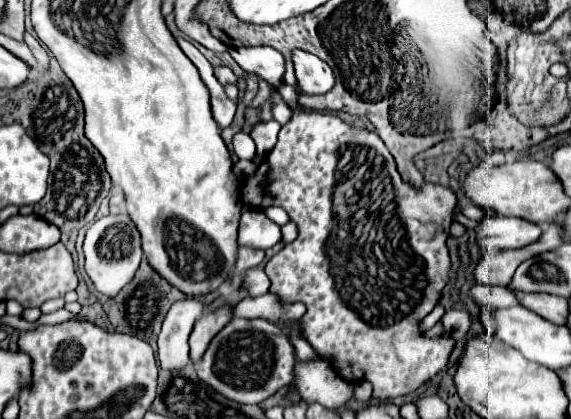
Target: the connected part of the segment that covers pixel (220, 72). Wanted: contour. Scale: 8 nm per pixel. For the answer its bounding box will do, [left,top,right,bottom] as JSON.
[214,67,238,85]

